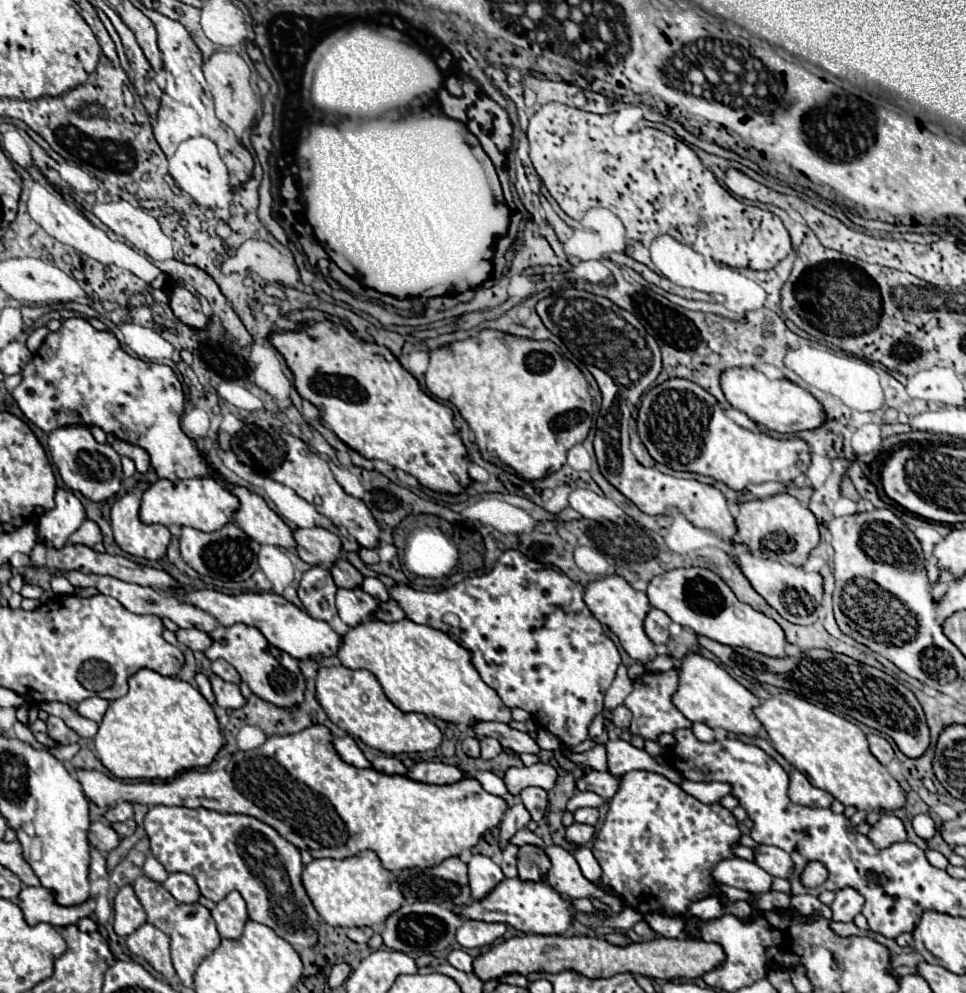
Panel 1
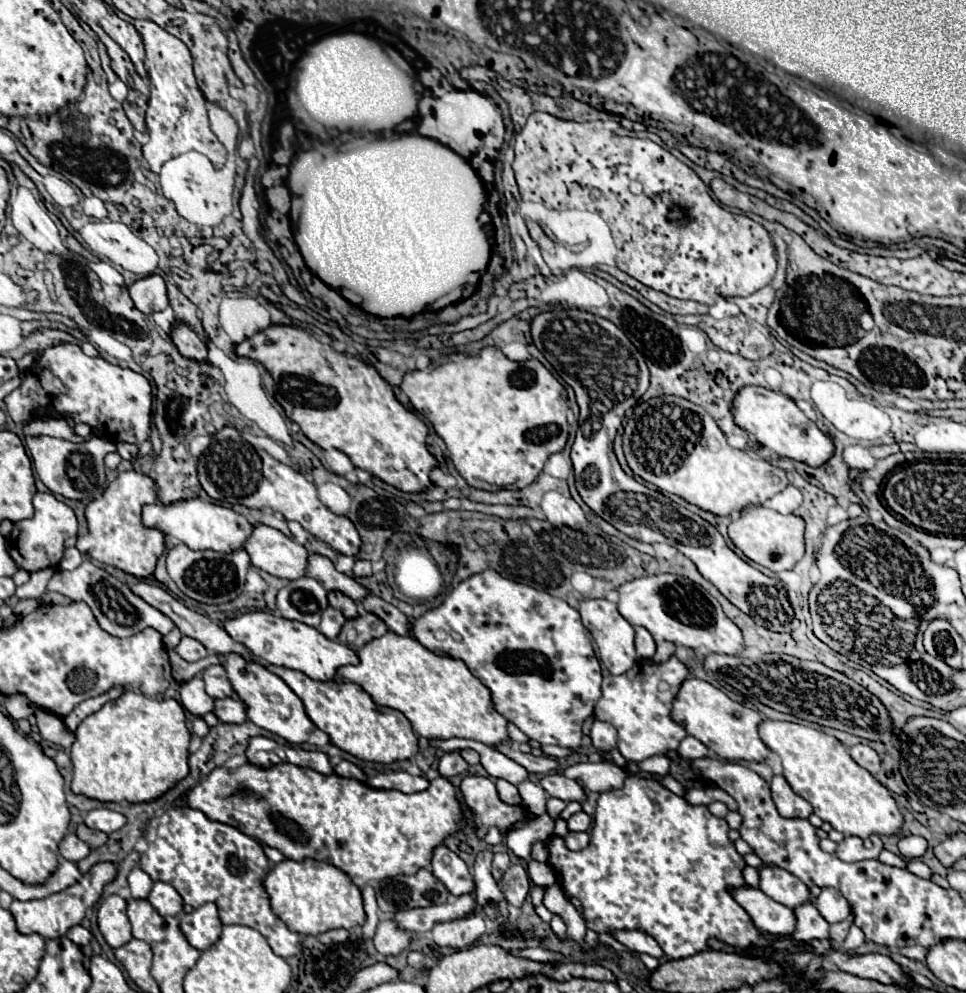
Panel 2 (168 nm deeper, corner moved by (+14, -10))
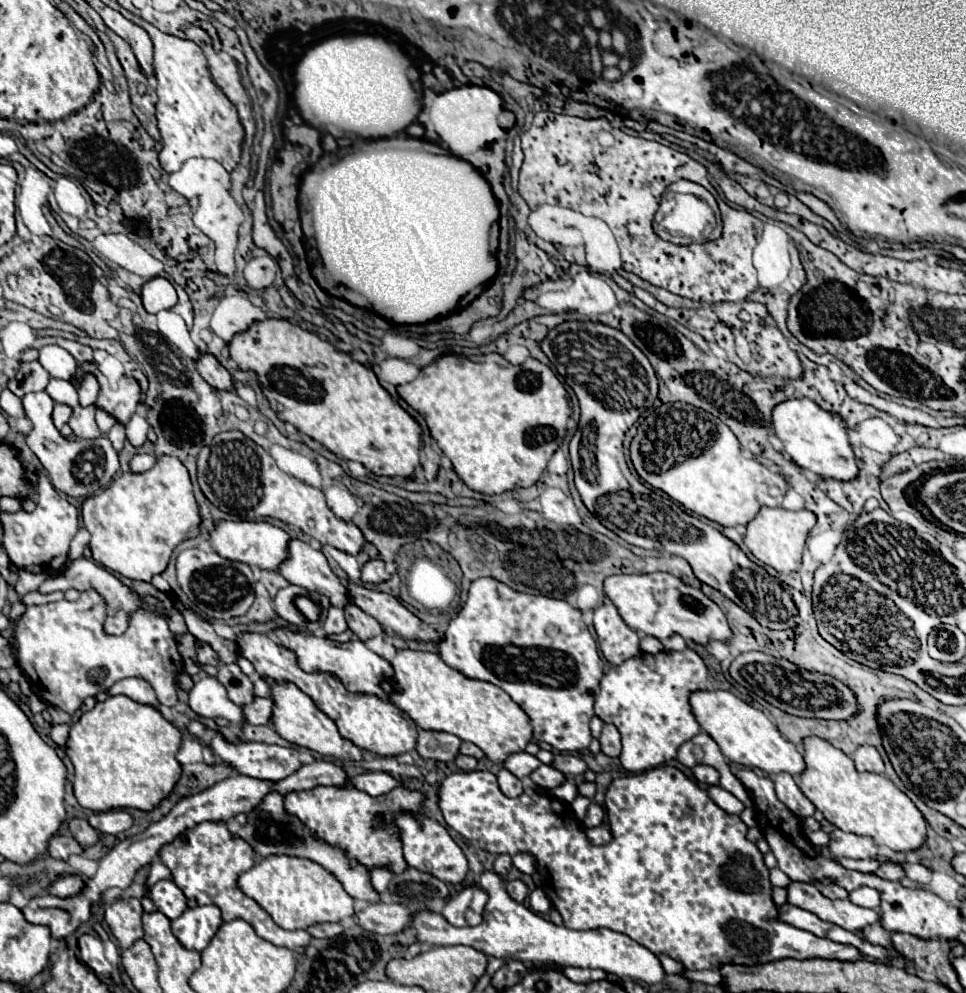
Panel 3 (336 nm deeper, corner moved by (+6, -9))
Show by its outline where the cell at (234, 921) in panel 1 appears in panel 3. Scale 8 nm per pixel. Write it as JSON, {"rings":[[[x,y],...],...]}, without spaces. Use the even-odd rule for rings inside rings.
{"rings":[[[194,906],[172,922],[172,932],[188,950],[202,952],[218,932],[220,924],[222,924],[220,908]]]}

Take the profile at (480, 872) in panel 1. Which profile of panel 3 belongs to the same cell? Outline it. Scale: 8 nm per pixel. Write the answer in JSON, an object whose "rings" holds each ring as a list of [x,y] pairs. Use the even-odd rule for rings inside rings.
{"rings":[[[398,814],[396,826],[400,828],[402,846],[404,846],[404,858],[406,862],[422,872],[430,872],[432,876],[450,882],[450,884],[462,884],[468,874],[468,860],[460,846],[450,838],[448,830],[440,826],[436,820],[428,816],[412,816],[412,814]]]}

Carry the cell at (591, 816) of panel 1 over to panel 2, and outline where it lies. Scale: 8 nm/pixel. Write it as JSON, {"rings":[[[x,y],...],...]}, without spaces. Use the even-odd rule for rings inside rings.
{"rings":[[[580,811],[580,813],[576,813],[576,815],[572,815],[568,819],[568,829],[570,831],[588,831],[590,829],[590,823],[592,823],[590,815],[584,813],[584,811]]]}

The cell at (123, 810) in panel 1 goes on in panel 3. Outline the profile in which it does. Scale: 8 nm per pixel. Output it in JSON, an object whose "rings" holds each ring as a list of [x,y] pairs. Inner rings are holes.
{"rings":[[[110,810],[92,814],[88,822],[102,834],[120,834],[132,826],[132,816],[124,810]]]}

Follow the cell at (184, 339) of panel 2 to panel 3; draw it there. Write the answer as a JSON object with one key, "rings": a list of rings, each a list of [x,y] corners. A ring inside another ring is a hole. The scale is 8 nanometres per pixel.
{"rings":[[[202,352],[196,360],[196,370],[200,372],[200,376],[212,384],[214,388],[220,388],[220,390],[232,390],[230,386],[234,384],[232,382],[232,376],[228,374],[228,370],[208,352]]]}

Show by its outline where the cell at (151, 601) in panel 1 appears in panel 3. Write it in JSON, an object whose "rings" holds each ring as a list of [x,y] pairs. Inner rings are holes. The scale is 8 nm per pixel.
{"rings":[[[86,558],[74,560],[74,562],[72,562],[70,566],[66,566],[60,574],[56,574],[54,578],[44,580],[38,590],[40,590],[40,592],[54,592],[54,590],[66,592],[66,590],[70,590],[70,588],[74,588],[74,590],[78,590],[78,592],[96,590],[96,592],[102,596],[102,600],[104,600],[104,604],[106,604],[106,622],[104,622],[106,634],[124,634],[124,632],[128,630],[130,618],[132,618],[132,614],[134,614],[136,610],[150,610],[150,612],[162,616],[164,620],[168,620],[166,614],[160,614],[162,608],[158,608],[158,606],[148,606],[148,604],[144,602],[144,598],[142,598],[138,592],[134,592],[128,584],[124,584],[120,578],[116,578],[116,576],[114,576],[112,572],[108,572],[104,566],[100,566],[100,564],[92,562],[92,560],[86,560]]]}

